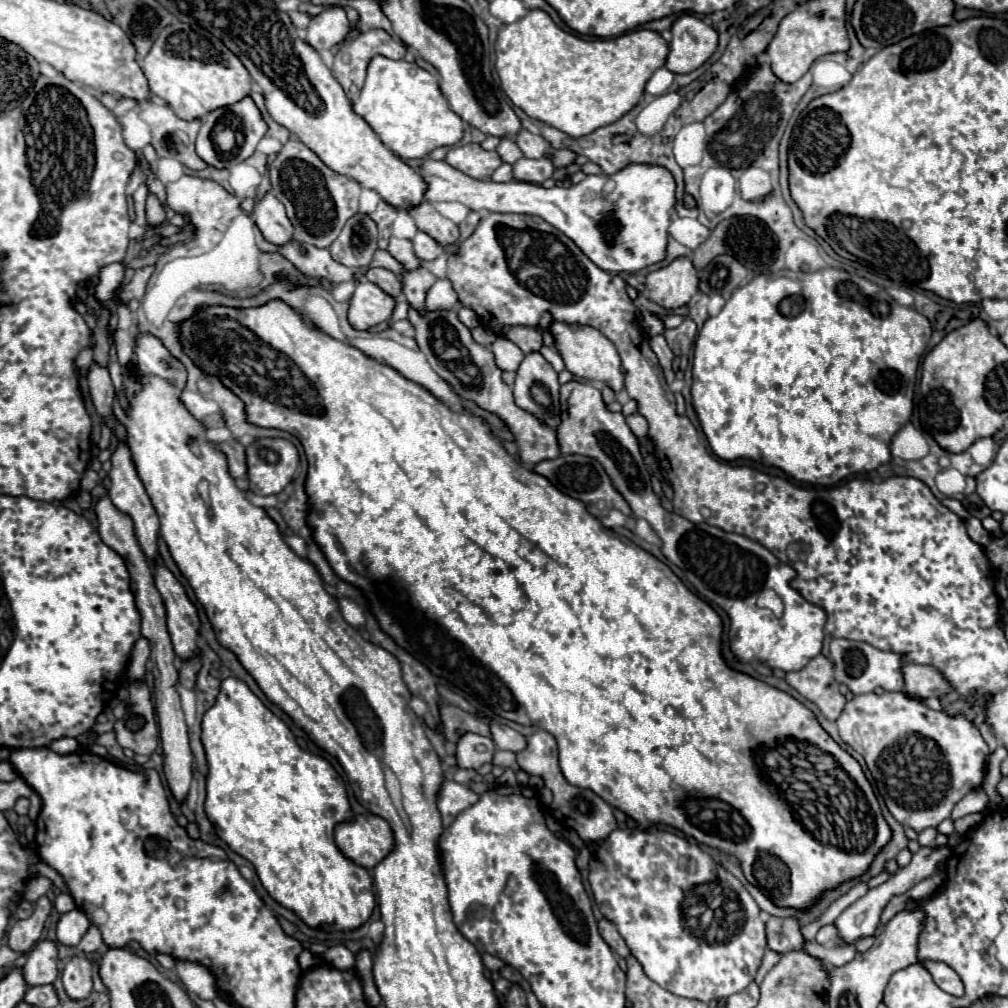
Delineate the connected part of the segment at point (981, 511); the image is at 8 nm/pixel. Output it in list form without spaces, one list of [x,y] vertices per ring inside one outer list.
[[[973,492],[973,494],[969,494],[969,496],[963,496],[963,506],[965,506],[965,510],[971,514],[971,516],[975,516],[975,518],[979,518],[979,520],[983,520],[983,518],[987,518],[989,514],[991,514],[991,510],[985,506],[985,502],[977,496],[977,492]]]

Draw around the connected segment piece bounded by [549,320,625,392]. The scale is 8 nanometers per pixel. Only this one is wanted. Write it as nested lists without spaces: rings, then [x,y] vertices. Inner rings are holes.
[[[553,320],[549,324],[549,332],[553,334],[553,346],[555,350],[561,354],[565,368],[573,374],[573,376],[581,376],[593,382],[605,382],[609,384],[615,392],[619,392],[623,388],[623,370],[621,370],[621,360],[617,356],[617,350],[613,348],[613,344],[601,336],[601,332],[597,332],[595,328],[589,326],[581,326],[581,324],[565,324],[565,322],[557,322]]]

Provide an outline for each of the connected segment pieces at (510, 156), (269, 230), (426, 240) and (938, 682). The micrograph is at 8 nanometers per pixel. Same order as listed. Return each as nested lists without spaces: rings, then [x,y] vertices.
[[[501,140],[501,144],[497,146],[497,152],[499,152],[501,160],[507,162],[507,164],[515,164],[519,158],[523,158],[523,152],[521,152],[519,146],[517,146],[515,142],[511,142],[511,140]]]
[[[265,194],[259,202],[255,202],[253,218],[263,236],[275,246],[285,246],[295,238],[293,224],[285,214],[285,206],[273,194]]]
[[[417,232],[417,236],[413,238],[413,248],[415,248],[415,256],[421,262],[431,262],[443,254],[443,248],[425,232]]]
[[[905,664],[903,674],[905,674],[905,690],[911,694],[931,698],[953,692],[953,684],[935,666]]]

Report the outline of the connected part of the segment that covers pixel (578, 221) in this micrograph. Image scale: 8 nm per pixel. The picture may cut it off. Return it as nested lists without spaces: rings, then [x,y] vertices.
[[[425,160],[419,174],[429,182],[425,198],[429,202],[461,202],[469,210],[515,212],[541,216],[545,222],[571,238],[577,248],[607,272],[637,272],[663,260],[667,246],[669,210],[675,206],[675,180],[669,170],[649,164],[629,164],[621,172],[609,176],[585,176],[573,186],[555,186],[545,190],[537,184],[475,180],[457,172],[445,162]]]

